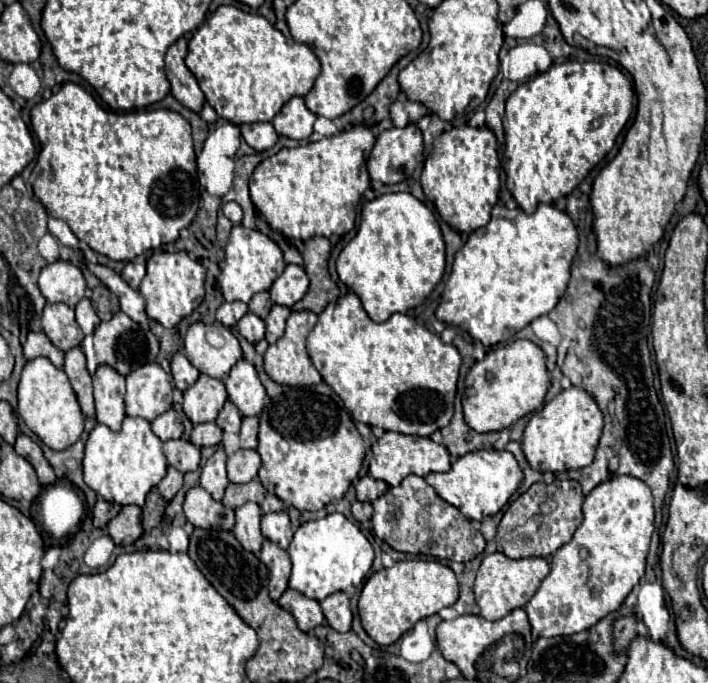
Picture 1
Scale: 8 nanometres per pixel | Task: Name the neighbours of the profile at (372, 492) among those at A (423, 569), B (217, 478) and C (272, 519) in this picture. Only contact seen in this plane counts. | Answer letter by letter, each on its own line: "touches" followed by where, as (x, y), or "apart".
A: apart
B: apart
C: apart

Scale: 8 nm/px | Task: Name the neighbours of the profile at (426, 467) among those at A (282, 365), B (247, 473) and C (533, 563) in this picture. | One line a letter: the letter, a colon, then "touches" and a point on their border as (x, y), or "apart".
A: apart
B: apart
C: apart

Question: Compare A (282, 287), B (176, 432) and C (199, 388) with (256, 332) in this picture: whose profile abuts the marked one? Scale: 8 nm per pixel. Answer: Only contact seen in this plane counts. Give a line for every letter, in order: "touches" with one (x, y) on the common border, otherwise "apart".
A: apart
B: apart
C: apart

